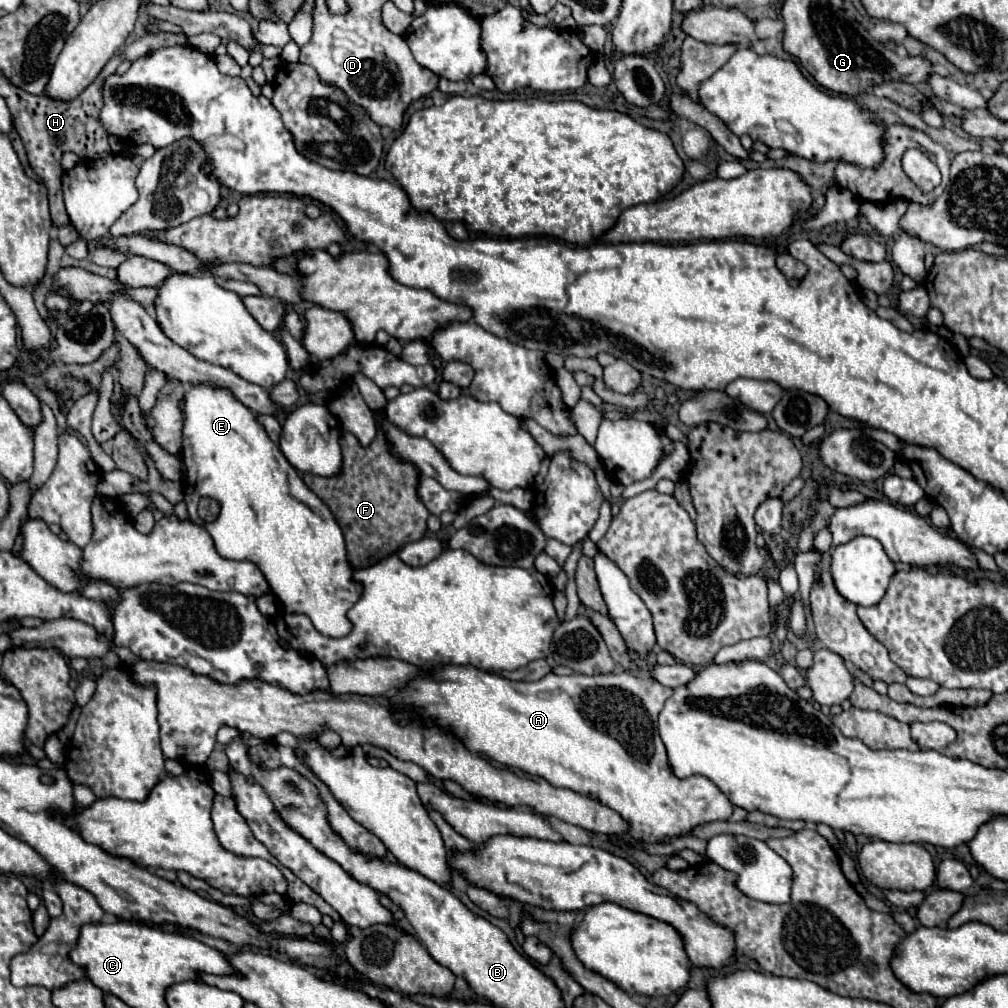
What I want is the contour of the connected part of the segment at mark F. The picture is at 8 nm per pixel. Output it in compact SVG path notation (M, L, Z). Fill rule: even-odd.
M376 428L376 438L366 448L350 432L342 434L340 446L344 456L342 474L334 478L302 474L302 480L332 510L346 540L346 560L350 566L354 570L368 568L396 554L404 544L420 540L426 534L430 512L416 492L418 468L392 452L382 428Z

